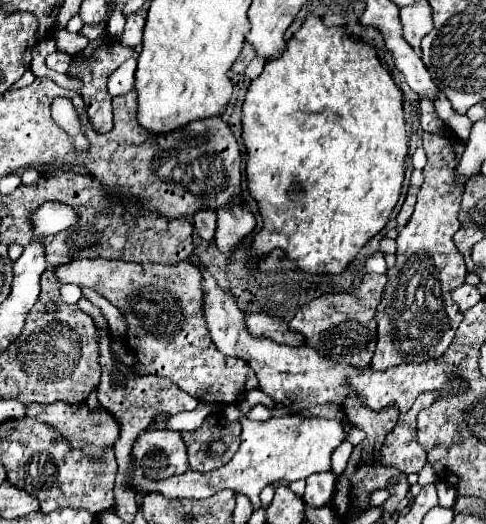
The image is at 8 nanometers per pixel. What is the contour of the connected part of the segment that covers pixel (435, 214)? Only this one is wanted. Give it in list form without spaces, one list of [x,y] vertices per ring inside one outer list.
[[[424,133],[422,141],[428,155],[428,163],[422,173],[428,181],[424,181],[418,193],[410,221],[400,229],[396,239],[398,261],[386,273],[388,283],[376,311],[378,343],[370,363],[372,371],[386,371],[402,363],[424,363],[442,357],[462,321],[462,313],[450,295],[466,277],[464,259],[452,241],[452,235],[460,227],[458,207],[462,189],[454,185],[454,177],[456,163],[464,153],[464,143],[456,137],[440,137],[432,133]]]

